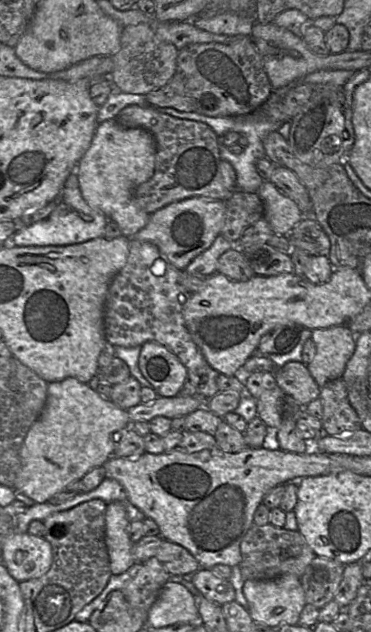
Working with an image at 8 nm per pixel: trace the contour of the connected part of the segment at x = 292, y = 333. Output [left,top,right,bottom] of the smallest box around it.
[257,323,303,354]

